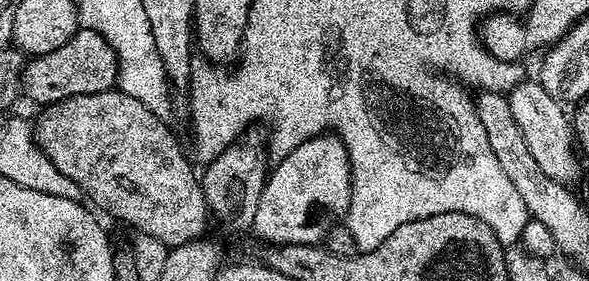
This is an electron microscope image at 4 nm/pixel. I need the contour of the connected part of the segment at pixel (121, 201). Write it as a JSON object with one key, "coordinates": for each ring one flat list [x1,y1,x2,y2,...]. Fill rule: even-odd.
{"coordinates":[[115,87,108,91,100,91,92,95,76,95,72,99,64,99,55,105,45,106,41,110,42,113,38,117,38,122,32,125,32,137,36,142,37,148,52,163,52,167,56,167,56,171,60,171,60,175,64,175,76,187,80,187,83,198,95,210,103,209,110,217,115,217,118,221,123,221,126,225,131,225,134,233,143,233,144,235,152,235,152,239,160,239,160,243,164,243,167,247,183,245,189,241,199,240,203,236,202,233,206,229,206,217,208,221,208,210,206,208,206,200,204,199,204,191,202,190,202,182,199,174,194,173,195,166,192,164,191,158,182,150,182,145,178,142,178,137,161,121,159,114,151,109,145,100,142,101,138,97,133,97,130,93,121,93,121,88]]}

